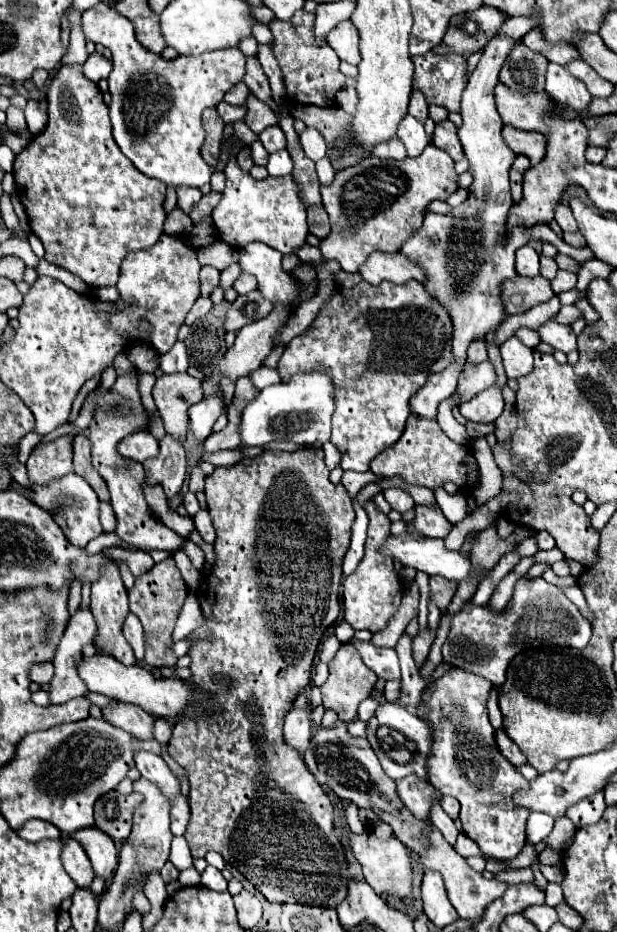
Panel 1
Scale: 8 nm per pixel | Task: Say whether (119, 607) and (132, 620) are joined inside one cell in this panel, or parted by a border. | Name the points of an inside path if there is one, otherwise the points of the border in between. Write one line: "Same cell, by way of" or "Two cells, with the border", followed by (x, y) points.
Two cells, with the border (130, 613), (125, 618), (122, 627), (122, 635), (125, 637), (125, 640), (131, 645), (135, 658), (137, 659), (137, 663)

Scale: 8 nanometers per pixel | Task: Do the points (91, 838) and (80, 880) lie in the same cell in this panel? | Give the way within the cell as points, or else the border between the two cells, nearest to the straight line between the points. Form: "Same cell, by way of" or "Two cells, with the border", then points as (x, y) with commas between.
Two cells, with the border (70, 836), (75, 837), (75, 840), (78, 840), (83, 845), (83, 848), (85, 849), (87, 856), (89, 856), (89, 860), (91, 861), (95, 877)

